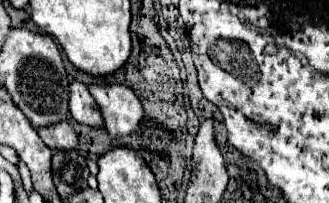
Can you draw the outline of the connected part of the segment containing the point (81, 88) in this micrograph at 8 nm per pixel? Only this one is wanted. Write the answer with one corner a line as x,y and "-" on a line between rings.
73,81
69,85
69,111
73,119
81,125
87,125
93,129
103,127
103,113
99,111
99,105
95,103
95,99
91,99
87,85
79,81

